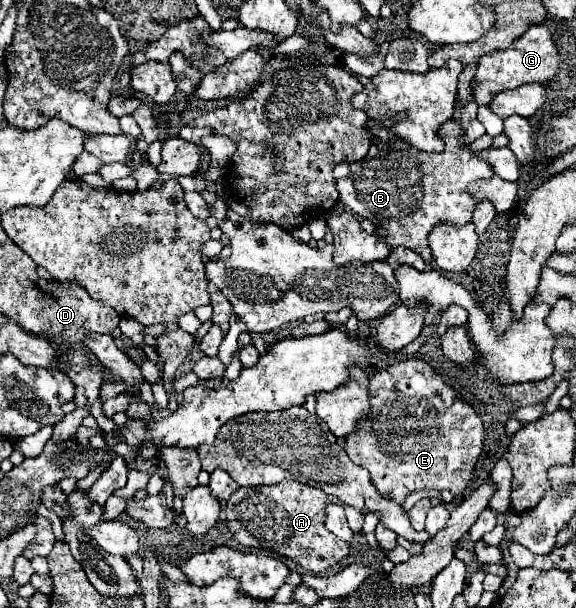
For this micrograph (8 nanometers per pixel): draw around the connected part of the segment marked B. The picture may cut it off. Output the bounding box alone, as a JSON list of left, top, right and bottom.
[336,122,494,262]

